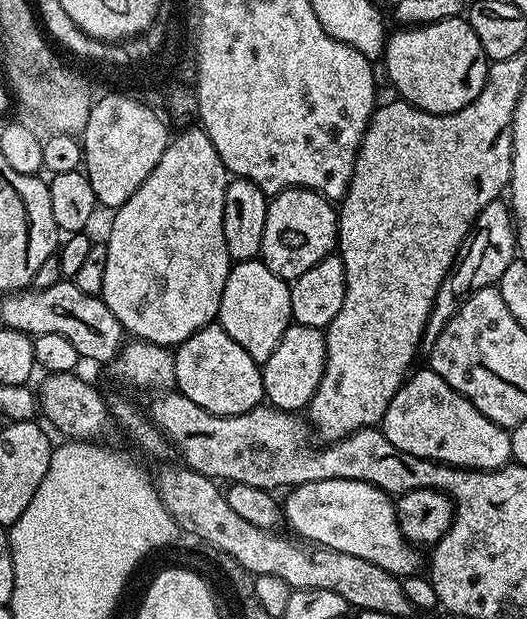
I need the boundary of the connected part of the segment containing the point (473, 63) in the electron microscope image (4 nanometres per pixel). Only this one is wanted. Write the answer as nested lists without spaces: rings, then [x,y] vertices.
[[[465,18],[445,19],[421,27],[398,29],[386,41],[384,64],[390,83],[401,98],[437,115],[464,109],[486,84],[488,60],[476,33]]]

